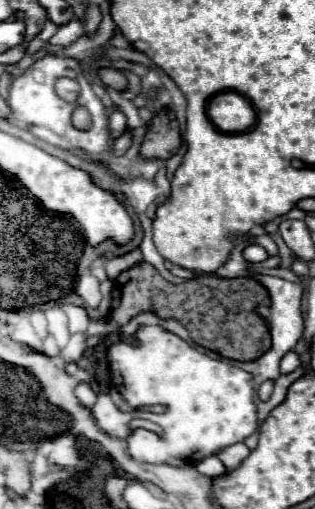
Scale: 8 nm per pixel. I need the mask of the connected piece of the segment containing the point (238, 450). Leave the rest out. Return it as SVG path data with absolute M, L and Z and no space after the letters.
M238 442L238 444L232 444L224 450L220 450L220 454L216 454L224 464L226 464L226 470L234 470L246 456L250 454L250 448L244 444L244 442Z

